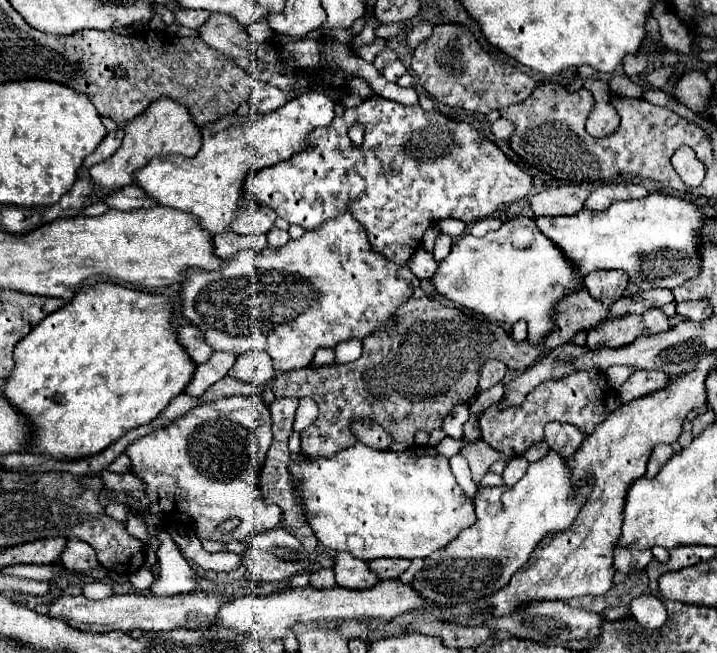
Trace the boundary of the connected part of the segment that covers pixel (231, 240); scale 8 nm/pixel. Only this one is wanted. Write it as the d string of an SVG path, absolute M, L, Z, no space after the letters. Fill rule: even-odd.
M231 230L215 234L213 236L213 248L215 248L215 256L219 258L231 258L241 250L263 250L267 248L267 240L265 236L243 236L243 234L235 234Z

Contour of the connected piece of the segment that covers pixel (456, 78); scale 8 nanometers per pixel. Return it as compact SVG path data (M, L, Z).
M457 24L435 26L431 38L427 38L413 50L411 68L417 74L423 90L437 102L479 114L487 114L491 110L501 110L505 106L523 102L540 83L531 75L517 70L515 66L509 66L489 56L477 44L473 34Z

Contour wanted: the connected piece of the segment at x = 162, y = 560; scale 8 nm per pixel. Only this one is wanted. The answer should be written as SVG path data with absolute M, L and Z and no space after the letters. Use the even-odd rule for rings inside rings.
M159 534L159 576L149 586L151 594L155 596L173 596L173 594L189 594L199 588L199 578L195 576L189 562L183 558L175 540L167 534Z

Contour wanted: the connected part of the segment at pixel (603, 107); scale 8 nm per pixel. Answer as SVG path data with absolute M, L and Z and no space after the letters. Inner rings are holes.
M585 78L583 86L587 90L591 90L595 106L590 113L586 122L586 131L593 138L603 138L609 136L617 126L619 126L619 114L615 110L615 106L611 104L611 96L613 92L609 90L607 82L603 80L595 80L595 78Z

